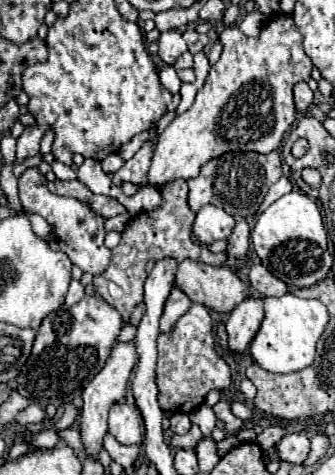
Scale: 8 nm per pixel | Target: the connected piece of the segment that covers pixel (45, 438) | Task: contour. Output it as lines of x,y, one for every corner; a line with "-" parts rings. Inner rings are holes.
45,430
37,436
31,436
29,444
35,446
35,448
53,448
57,444
57,432
55,430

